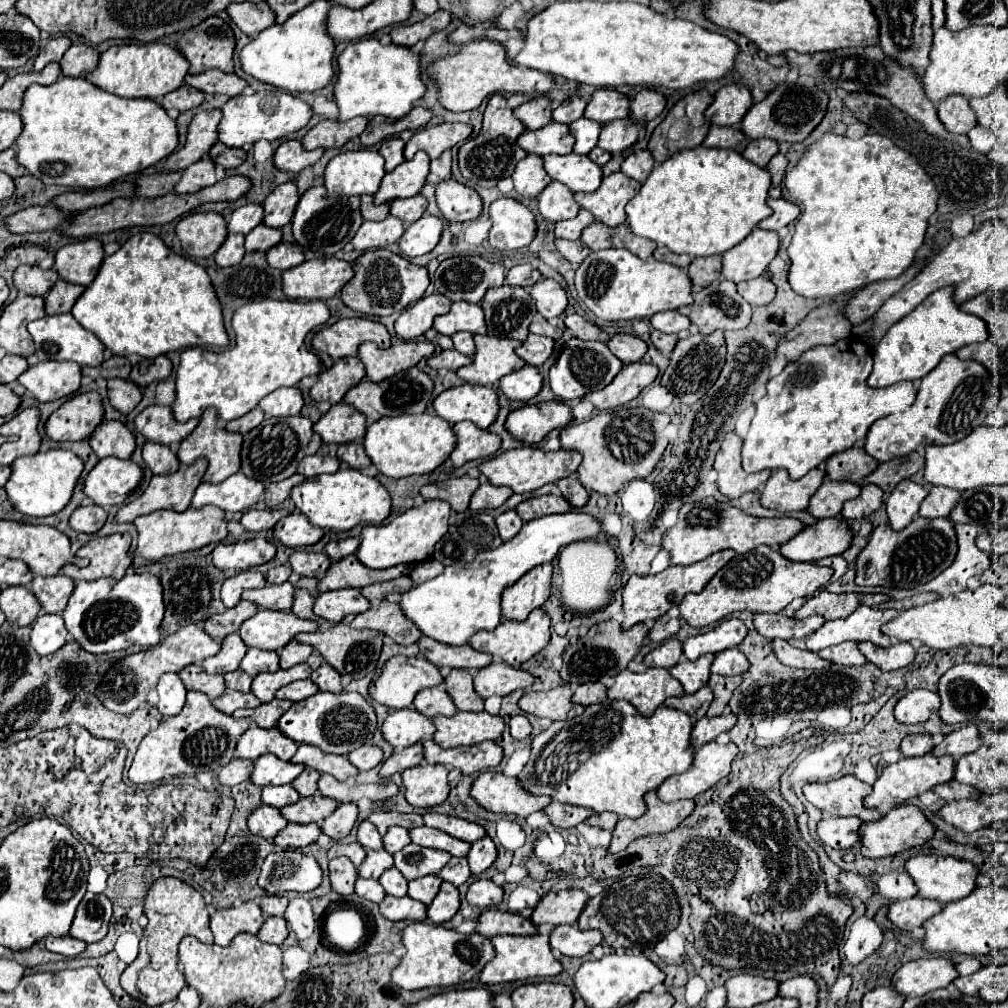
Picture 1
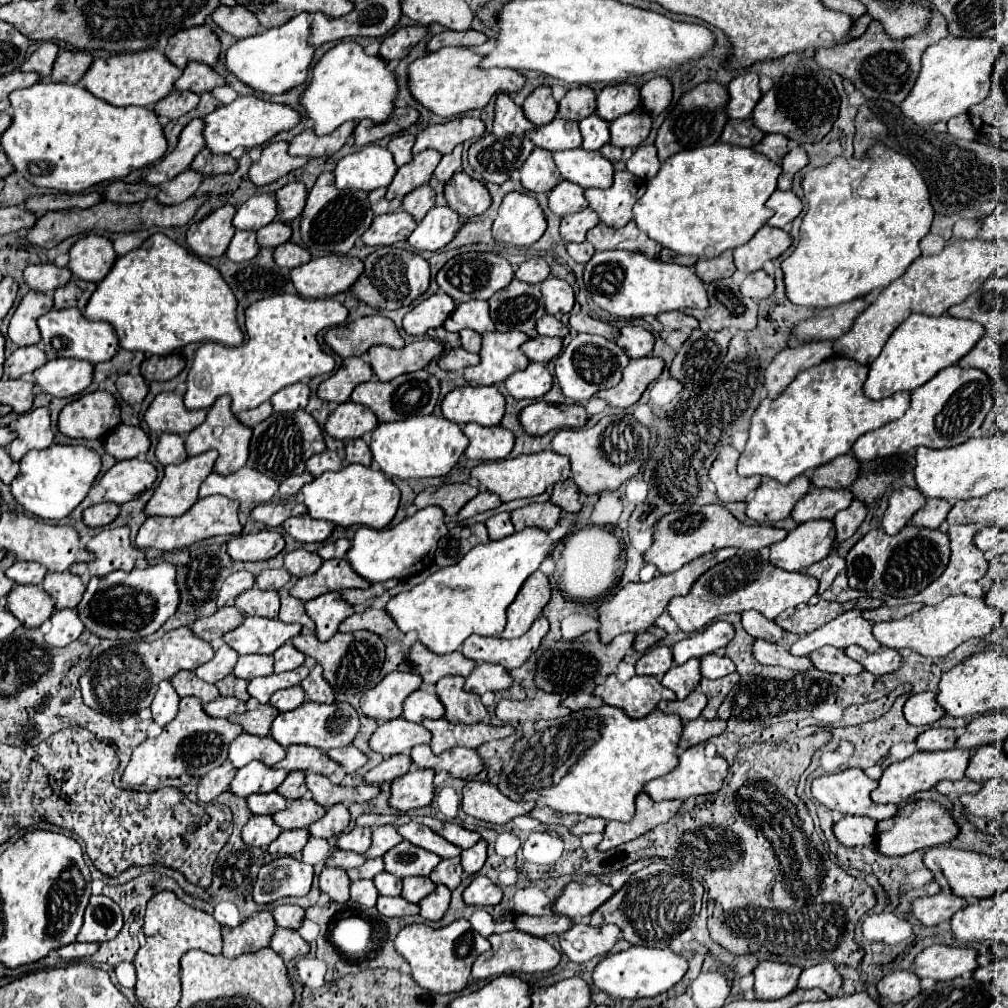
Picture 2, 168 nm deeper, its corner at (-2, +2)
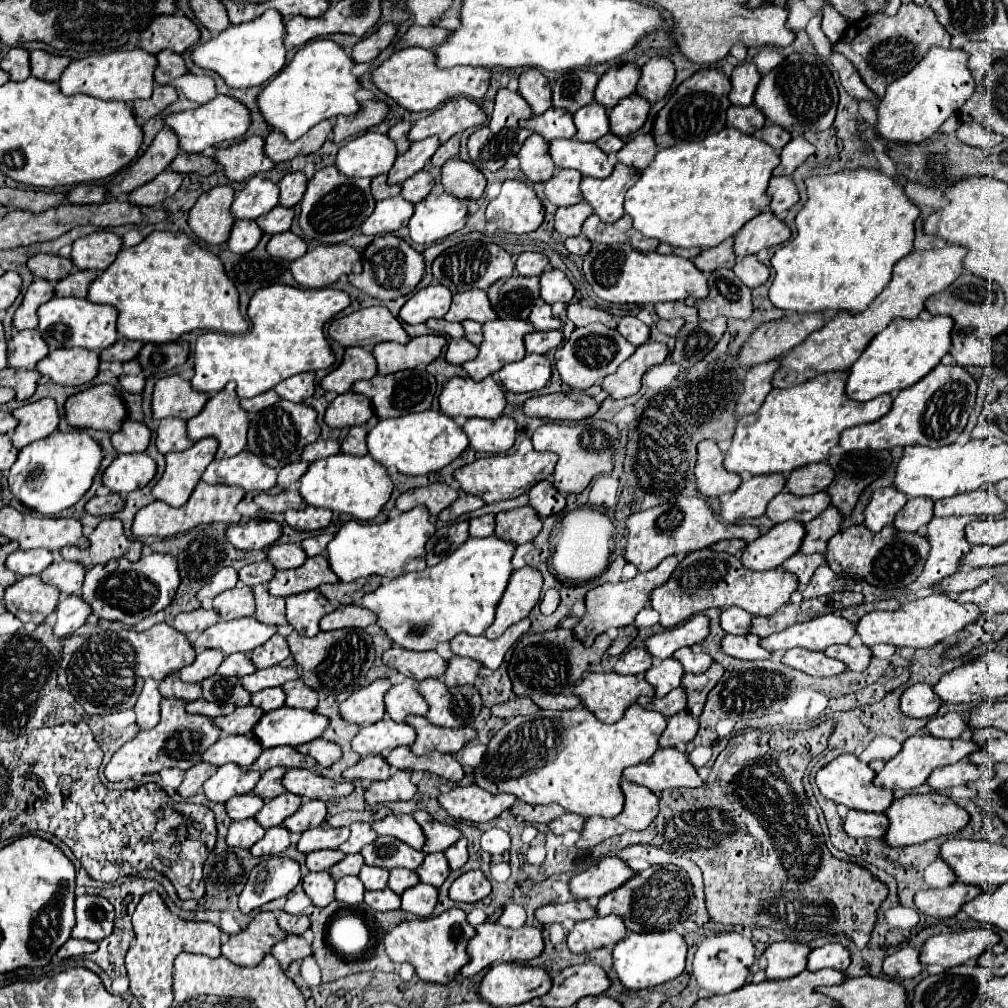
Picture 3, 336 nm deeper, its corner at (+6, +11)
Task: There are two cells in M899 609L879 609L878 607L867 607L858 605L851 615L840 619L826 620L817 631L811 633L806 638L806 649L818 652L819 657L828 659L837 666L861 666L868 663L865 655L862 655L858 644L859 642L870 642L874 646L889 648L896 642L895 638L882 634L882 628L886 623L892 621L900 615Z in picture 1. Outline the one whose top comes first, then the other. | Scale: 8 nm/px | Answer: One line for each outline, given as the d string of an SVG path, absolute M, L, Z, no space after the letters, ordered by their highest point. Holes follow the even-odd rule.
M858 605L851 615L840 619L826 620L817 631L806 638L806 649L818 652L845 641L870 642L874 646L889 648L896 642L895 638L882 634L886 623L900 615L899 609L879 609Z
M845 641L818 651L819 657L828 659L837 666L861 666L868 663L862 655L858 644L854 641Z

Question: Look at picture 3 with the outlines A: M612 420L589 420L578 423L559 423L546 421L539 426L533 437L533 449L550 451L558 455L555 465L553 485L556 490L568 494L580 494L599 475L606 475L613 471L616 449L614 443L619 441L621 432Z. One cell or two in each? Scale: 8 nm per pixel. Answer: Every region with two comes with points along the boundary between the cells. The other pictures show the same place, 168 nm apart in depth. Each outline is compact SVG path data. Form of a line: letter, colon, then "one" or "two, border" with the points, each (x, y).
A: one

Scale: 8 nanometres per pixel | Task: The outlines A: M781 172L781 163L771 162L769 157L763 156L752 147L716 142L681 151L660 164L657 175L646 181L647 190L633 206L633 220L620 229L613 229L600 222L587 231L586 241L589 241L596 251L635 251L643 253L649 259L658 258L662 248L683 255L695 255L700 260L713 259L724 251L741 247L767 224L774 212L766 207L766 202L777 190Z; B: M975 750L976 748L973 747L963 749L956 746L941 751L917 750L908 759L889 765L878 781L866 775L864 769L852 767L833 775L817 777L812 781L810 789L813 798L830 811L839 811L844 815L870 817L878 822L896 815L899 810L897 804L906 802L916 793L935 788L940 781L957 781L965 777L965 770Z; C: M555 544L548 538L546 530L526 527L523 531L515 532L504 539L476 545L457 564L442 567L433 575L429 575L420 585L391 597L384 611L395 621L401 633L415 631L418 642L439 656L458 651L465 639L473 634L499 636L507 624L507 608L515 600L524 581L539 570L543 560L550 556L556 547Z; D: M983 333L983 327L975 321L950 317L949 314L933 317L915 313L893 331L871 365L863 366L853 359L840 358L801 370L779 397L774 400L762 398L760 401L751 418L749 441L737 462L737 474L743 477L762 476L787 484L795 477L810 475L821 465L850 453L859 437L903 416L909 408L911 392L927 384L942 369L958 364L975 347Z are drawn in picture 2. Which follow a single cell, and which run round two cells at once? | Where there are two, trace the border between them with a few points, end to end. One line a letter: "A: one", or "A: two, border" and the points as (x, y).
A: two, border (634, 219), (635, 224), (662, 247)
B: two, border (878, 781), (870, 793), (870, 797), (878, 803), (894, 803), (896, 805)
C: one
D: two, border (868, 366), (862, 392), (869, 398), (878, 400), (894, 392), (910, 392)

